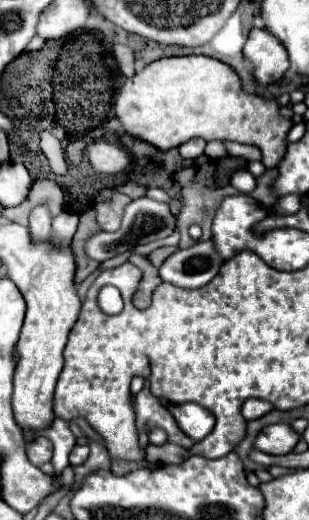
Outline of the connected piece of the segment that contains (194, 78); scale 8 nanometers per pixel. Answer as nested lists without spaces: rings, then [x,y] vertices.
[[[207,56],[161,58],[129,78],[117,96],[115,116],[125,134],[143,140],[157,150],[171,150],[191,138],[233,140],[253,144],[263,154],[265,168],[275,168],[285,154],[285,136],[293,126],[279,116],[275,102],[245,94],[231,66]]]

